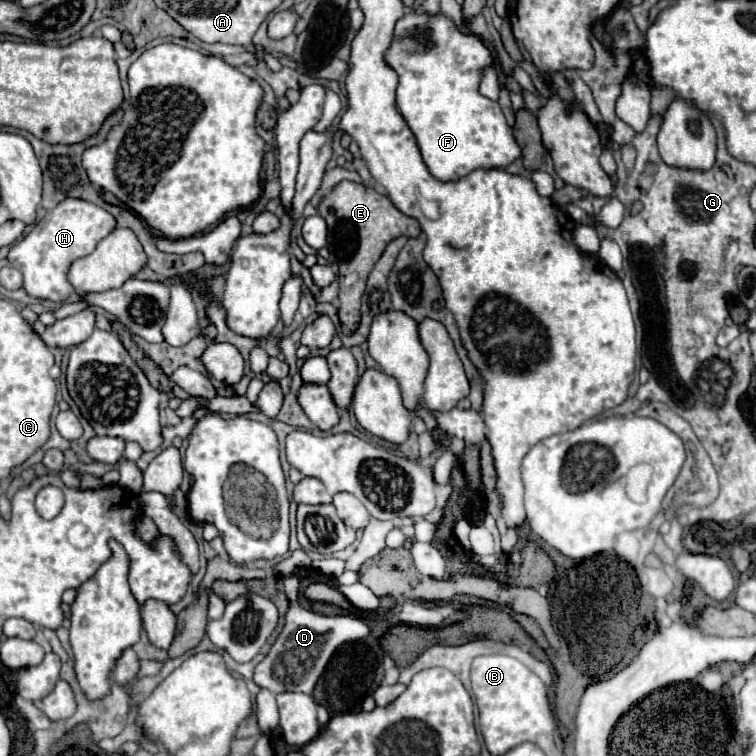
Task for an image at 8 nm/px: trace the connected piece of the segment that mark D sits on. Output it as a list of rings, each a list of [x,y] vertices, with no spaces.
[[[297,601],[291,603],[287,617],[285,617],[285,627],[277,641],[273,643],[271,651],[265,655],[265,659],[255,667],[253,681],[259,687],[267,687],[273,693],[283,693],[283,691],[301,691],[301,693],[311,693],[317,679],[321,677],[327,661],[331,659],[333,651],[347,643],[347,641],[357,641],[365,639],[369,635],[369,627],[351,615],[337,615],[337,617],[325,617],[317,615],[313,611],[303,609]]]

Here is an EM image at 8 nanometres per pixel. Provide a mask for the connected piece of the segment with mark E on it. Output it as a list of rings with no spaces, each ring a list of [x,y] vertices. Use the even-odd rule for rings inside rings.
[[[343,181],[339,183],[319,205],[319,215],[325,219],[329,235],[327,247],[331,259],[339,265],[339,319],[343,333],[351,335],[359,325],[359,305],[365,291],[367,277],[373,265],[379,261],[385,247],[399,235],[417,237],[421,233],[419,221],[403,215],[389,197],[369,189],[361,183]]]

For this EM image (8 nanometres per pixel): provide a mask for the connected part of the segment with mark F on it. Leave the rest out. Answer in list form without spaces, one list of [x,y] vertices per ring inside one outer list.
[[[409,11],[395,25],[385,63],[399,75],[395,107],[413,131],[435,179],[457,181],[475,169],[501,169],[521,157],[499,103],[479,93],[481,77],[493,65],[481,37],[461,33],[447,15]]]

